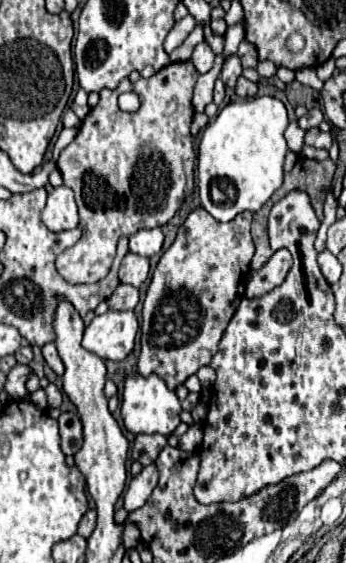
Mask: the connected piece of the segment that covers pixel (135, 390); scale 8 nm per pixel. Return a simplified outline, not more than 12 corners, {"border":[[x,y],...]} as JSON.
{"border":[[158,374],[126,376],[122,420],[132,434],[170,436],[180,400]]}

